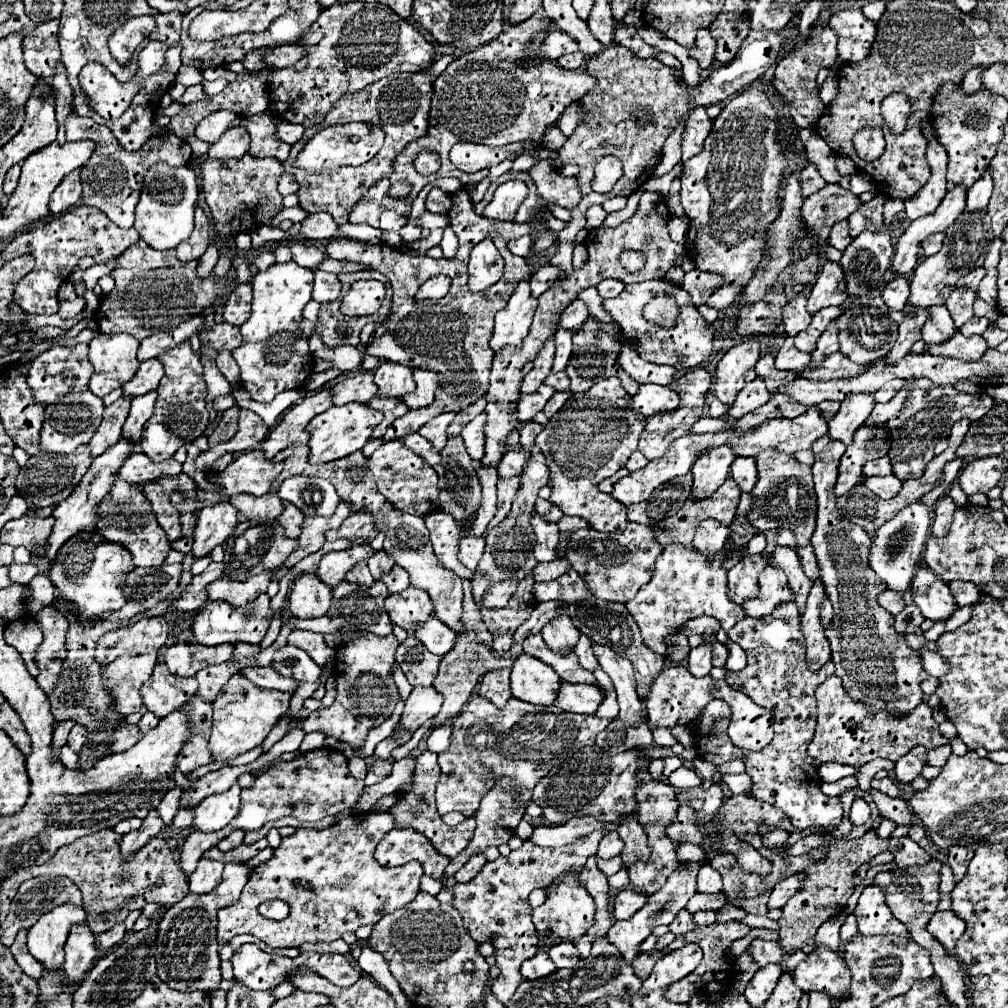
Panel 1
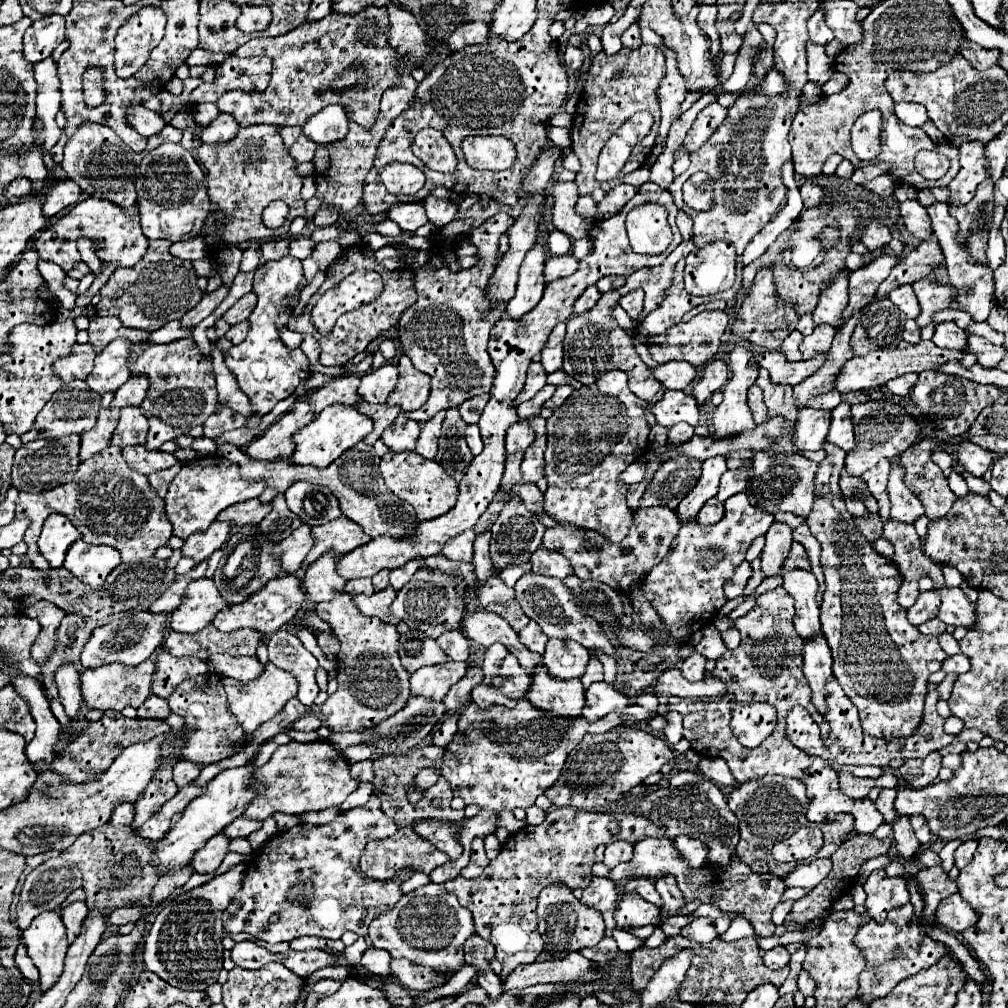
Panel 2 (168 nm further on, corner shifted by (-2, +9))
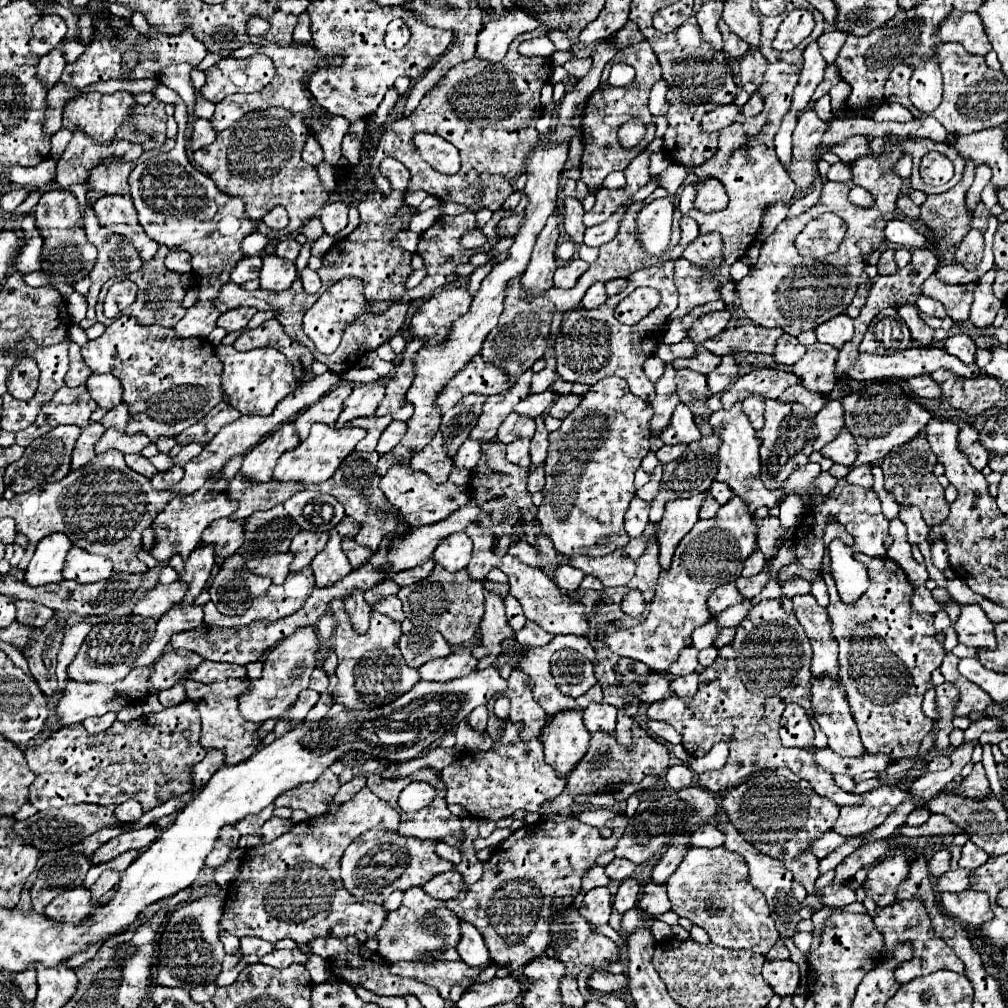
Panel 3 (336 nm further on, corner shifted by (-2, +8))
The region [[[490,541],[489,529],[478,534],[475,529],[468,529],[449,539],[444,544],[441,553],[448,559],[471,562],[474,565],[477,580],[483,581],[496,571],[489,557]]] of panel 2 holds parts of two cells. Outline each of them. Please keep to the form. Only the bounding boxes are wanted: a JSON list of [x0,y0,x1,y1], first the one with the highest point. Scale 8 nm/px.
[[441,529,475,562],[471,529,496,581]]

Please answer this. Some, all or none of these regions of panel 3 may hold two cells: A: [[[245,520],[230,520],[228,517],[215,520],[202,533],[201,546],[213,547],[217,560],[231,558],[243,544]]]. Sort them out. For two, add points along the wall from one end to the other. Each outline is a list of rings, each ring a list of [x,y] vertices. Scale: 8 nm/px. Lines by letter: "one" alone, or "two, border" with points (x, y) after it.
A: one

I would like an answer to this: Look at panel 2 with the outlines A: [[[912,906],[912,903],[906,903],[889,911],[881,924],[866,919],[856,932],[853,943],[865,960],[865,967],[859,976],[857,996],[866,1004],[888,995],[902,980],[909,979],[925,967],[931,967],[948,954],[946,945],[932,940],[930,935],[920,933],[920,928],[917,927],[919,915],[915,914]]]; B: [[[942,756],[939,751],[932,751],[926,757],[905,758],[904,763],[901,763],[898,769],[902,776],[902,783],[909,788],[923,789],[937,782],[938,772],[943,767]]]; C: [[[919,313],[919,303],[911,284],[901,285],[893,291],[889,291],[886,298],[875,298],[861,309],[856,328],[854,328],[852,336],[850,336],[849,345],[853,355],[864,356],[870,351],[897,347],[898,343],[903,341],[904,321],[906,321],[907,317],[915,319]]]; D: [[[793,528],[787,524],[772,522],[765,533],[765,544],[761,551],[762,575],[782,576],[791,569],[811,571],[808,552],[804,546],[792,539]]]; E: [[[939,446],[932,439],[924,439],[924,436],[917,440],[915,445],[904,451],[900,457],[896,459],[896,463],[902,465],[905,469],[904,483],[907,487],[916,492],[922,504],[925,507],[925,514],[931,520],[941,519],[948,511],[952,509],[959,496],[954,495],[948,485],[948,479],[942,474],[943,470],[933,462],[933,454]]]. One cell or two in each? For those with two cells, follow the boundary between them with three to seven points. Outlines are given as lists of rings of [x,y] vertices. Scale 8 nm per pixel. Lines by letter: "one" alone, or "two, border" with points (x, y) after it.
A: one
B: one
C: two, border (888, 296), (889, 300), (907, 316)
D: two, border (793, 541), (782, 564), (783, 573)
E: one

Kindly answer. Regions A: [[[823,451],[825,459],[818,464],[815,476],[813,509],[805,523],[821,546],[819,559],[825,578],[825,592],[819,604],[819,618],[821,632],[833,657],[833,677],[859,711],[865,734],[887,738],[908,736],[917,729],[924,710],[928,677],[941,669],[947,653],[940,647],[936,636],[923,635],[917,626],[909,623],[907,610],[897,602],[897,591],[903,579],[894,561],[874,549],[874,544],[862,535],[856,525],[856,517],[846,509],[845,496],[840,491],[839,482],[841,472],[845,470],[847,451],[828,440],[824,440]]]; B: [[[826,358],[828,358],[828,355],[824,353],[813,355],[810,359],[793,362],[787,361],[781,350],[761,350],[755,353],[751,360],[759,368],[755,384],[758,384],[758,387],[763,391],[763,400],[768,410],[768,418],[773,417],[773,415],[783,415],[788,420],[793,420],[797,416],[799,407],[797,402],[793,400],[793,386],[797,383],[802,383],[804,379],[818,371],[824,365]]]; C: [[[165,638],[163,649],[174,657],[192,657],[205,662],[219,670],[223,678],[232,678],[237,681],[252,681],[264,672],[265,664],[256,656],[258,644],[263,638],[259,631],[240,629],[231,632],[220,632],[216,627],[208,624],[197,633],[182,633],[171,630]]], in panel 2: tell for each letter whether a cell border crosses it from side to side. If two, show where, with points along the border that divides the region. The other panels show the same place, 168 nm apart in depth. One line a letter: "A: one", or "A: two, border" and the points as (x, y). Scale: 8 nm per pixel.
A: one
B: two, border (759, 368), (762, 366), (768, 372), (769, 378), (773, 382), (790, 384), (792, 386)
C: two, border (255, 654), (233, 656), (227, 653), (214, 653), (209, 658), (209, 661)

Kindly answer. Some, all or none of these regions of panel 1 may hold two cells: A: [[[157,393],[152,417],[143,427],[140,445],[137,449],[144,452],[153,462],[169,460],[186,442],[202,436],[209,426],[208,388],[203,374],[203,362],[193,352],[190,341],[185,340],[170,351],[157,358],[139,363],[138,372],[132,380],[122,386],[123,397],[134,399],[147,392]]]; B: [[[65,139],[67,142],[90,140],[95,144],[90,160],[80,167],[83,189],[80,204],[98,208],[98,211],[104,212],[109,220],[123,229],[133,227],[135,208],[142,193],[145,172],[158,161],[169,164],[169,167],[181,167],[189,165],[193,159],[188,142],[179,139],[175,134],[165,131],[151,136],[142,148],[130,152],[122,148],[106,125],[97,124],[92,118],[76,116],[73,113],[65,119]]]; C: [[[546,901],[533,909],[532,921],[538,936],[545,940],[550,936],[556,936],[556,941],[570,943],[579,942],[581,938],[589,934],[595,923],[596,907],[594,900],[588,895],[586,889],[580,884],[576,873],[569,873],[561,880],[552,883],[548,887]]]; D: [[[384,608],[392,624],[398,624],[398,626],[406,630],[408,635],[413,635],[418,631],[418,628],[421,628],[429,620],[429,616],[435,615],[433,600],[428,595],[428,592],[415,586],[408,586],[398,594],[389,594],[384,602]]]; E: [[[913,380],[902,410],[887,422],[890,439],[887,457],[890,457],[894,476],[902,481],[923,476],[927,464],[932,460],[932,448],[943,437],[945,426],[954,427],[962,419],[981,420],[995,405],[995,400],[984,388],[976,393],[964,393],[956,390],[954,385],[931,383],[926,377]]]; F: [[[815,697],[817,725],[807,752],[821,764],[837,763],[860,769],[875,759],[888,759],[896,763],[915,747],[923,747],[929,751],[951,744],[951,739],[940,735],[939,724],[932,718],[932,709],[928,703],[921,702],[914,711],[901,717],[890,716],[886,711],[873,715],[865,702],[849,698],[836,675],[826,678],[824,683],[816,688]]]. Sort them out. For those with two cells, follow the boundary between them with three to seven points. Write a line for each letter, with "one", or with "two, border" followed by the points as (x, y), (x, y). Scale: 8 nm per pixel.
A: two, border (157, 358), (163, 367), (163, 371), (155, 391)
B: one
C: one
D: one
E: one
F: one

